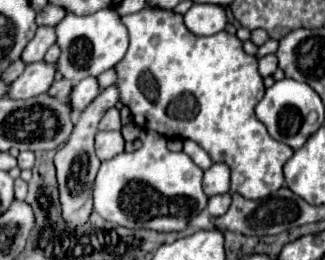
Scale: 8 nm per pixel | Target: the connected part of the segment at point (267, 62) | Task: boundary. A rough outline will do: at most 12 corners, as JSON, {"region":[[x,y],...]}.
{"region":[[274,54],[260,58],[258,68],[264,78],[278,68]]}

